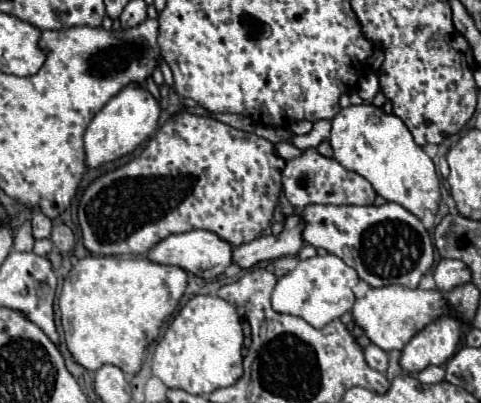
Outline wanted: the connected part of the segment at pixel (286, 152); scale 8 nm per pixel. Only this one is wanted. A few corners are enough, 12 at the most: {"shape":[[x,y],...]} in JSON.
{"shape":[[277,143],[277,153],[283,159],[295,159],[303,151],[291,143]]}

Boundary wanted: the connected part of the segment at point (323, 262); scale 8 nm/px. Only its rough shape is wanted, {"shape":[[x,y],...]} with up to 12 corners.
{"shape":[[337,255],[279,277],[273,309],[321,329],[355,303],[359,279]]}

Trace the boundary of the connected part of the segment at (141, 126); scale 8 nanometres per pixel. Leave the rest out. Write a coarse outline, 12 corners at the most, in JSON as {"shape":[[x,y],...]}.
{"shape":[[125,85],[85,131],[87,165],[133,153],[159,123],[159,101]]}

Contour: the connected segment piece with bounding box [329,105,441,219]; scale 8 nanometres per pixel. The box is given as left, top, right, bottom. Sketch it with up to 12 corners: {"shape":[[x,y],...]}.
{"shape":[[375,105],[331,121],[335,159],[419,219],[439,177],[407,125]]}

